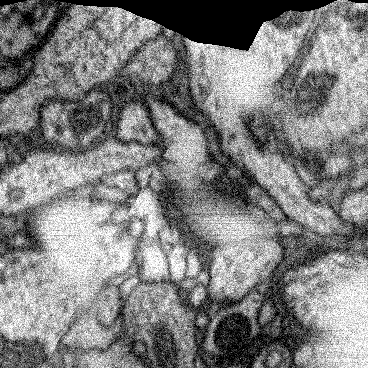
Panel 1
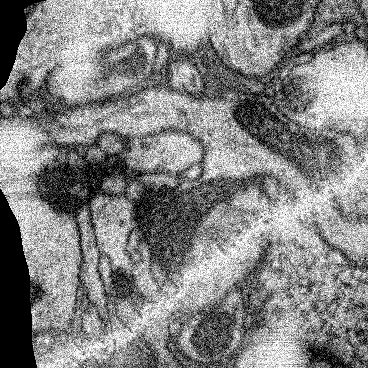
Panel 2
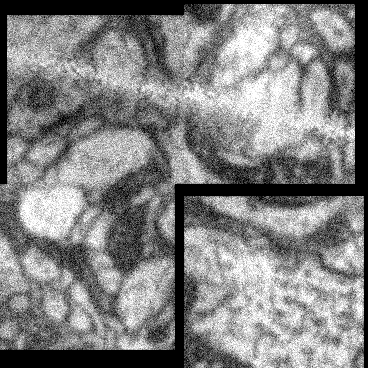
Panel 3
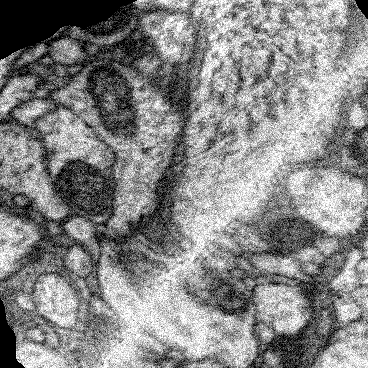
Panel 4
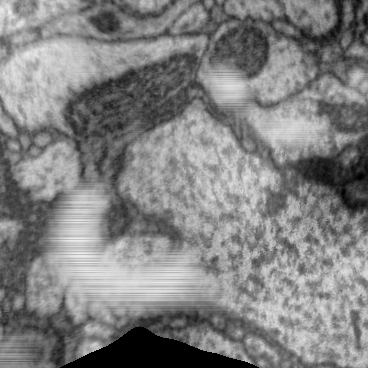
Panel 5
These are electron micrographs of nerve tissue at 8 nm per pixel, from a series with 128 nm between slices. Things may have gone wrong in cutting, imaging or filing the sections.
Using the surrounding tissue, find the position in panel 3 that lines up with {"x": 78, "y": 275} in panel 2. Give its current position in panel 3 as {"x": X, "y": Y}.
{"x": 24, "y": 258}

